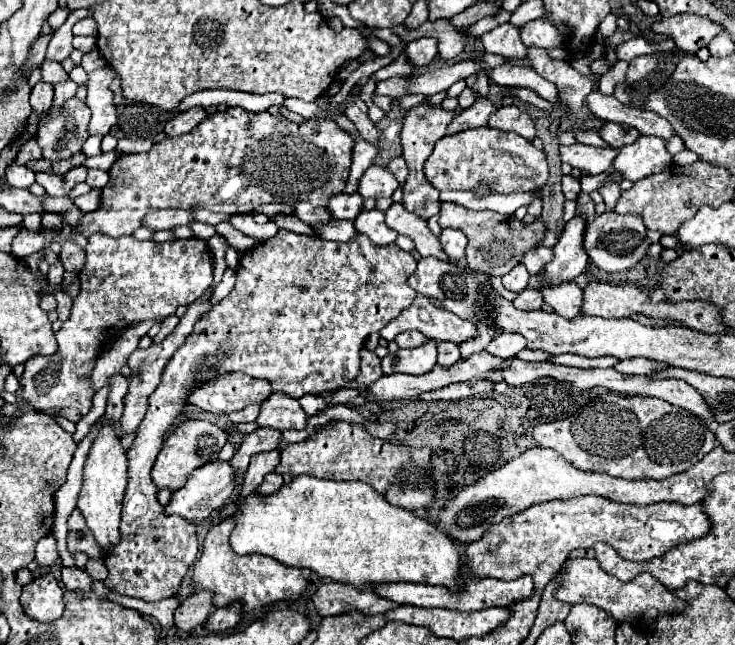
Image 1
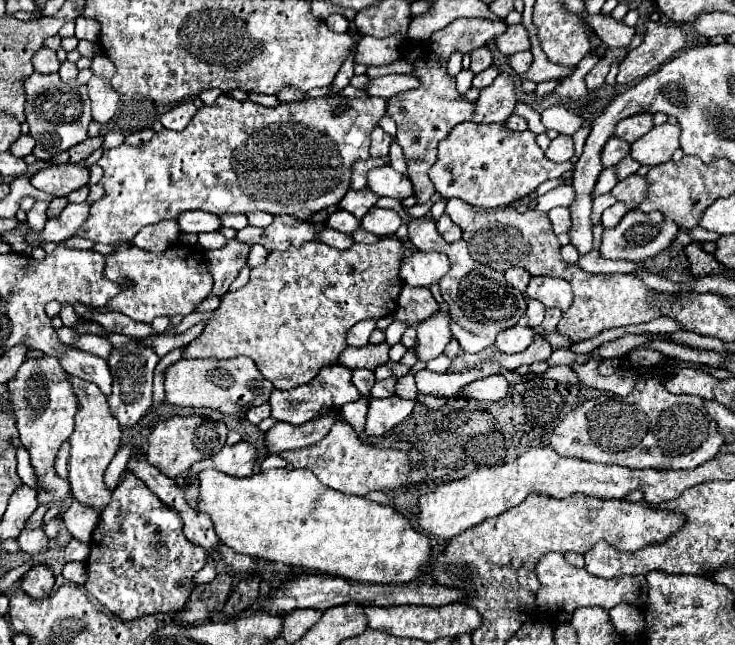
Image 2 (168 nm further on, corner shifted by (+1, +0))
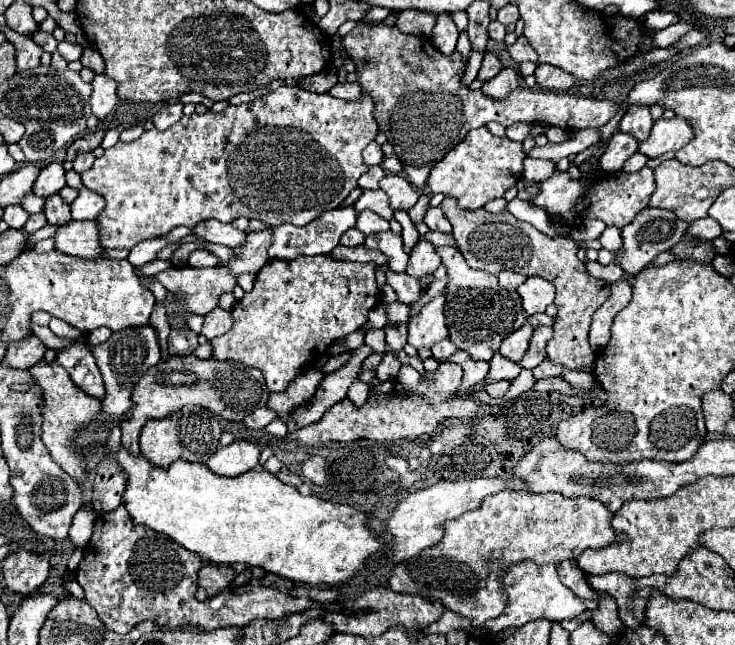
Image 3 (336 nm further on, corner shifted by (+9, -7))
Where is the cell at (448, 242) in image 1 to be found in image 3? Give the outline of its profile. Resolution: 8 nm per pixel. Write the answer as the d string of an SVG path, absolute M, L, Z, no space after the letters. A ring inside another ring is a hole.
M429 206L429 210L425 212L425 220L423 220L423 222L429 226L429 230L451 232L451 224L449 224L449 220L445 218L445 214L443 214L441 206L437 206L437 208Z

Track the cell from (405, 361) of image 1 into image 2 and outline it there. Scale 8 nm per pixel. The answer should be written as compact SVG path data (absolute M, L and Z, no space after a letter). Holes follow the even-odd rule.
M447 307L441 309L441 315L435 315L433 319L425 319L421 327L417 327L417 343L413 347L415 357L419 363L427 363L435 357L439 357L449 343L449 313Z

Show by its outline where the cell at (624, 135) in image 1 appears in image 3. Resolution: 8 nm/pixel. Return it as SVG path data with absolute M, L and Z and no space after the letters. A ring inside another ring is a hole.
M629 106L625 110L625 116L619 122L619 130L625 134L631 134L639 142L643 142L649 136L651 126L653 126L653 118L647 106Z

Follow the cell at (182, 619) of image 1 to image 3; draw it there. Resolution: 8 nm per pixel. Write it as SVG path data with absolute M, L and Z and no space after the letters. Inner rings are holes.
M211 564L201 568L199 572L199 584L207 590L207 596L215 596L219 594L223 588L227 588L235 578L235 570L233 566L225 566L225 564Z

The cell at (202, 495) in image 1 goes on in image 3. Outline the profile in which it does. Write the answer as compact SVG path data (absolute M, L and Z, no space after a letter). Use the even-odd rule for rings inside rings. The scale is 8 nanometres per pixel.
M235 440L233 444L219 448L207 462L207 466L221 476L239 476L259 466L261 448L247 440Z

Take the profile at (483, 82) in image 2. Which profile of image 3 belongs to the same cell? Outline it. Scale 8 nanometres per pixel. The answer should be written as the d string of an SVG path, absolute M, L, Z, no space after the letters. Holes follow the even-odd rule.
M485 52L483 66L481 66L477 78L483 80L483 82L487 82L487 80L491 80L491 78L501 70L501 68L503 68L503 66L501 66L501 62L499 62L499 56L493 54L493 52Z

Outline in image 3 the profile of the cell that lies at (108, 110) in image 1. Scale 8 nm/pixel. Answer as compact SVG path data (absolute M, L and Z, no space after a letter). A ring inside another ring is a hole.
M97 74L93 78L93 94L91 94L91 110L97 118L105 118L113 106L119 102L117 96L117 82L113 82L105 74Z

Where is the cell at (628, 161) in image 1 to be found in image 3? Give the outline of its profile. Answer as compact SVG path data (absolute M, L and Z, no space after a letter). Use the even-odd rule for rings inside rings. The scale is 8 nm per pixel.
M673 116L671 120L661 118L653 124L651 136L645 142L641 142L639 152L649 158L657 158L665 152L677 152L689 140L693 140L693 128L685 118L681 116Z

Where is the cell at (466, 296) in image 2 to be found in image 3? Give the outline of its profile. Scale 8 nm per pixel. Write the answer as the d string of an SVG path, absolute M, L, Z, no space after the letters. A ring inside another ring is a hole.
M451 246L437 248L441 252L441 260L447 266L449 284L447 284L447 328L451 342L471 354L473 360L491 360L493 354L499 350L501 342L519 330L525 324L525 310L521 306L521 296L515 290L503 290L497 282L497 276L471 268L461 252Z

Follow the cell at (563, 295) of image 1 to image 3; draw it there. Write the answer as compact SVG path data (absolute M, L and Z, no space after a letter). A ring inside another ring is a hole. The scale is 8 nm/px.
M533 276L527 278L519 288L517 288L519 296L523 298L523 308L525 312L531 314L539 314L545 312L545 308L553 302L555 298L555 288L551 282L547 282L545 278Z

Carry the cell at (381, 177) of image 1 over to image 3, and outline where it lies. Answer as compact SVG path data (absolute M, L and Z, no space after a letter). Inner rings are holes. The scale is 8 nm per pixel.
M387 174L381 180L381 190L389 194L393 210L409 210L419 200L419 190L403 174Z

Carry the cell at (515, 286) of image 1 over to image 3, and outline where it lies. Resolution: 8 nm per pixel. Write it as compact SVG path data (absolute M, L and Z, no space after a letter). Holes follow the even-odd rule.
M503 270L499 272L499 284L507 290L515 290L519 284L525 282L525 276L517 274L517 272L511 272L511 270Z

